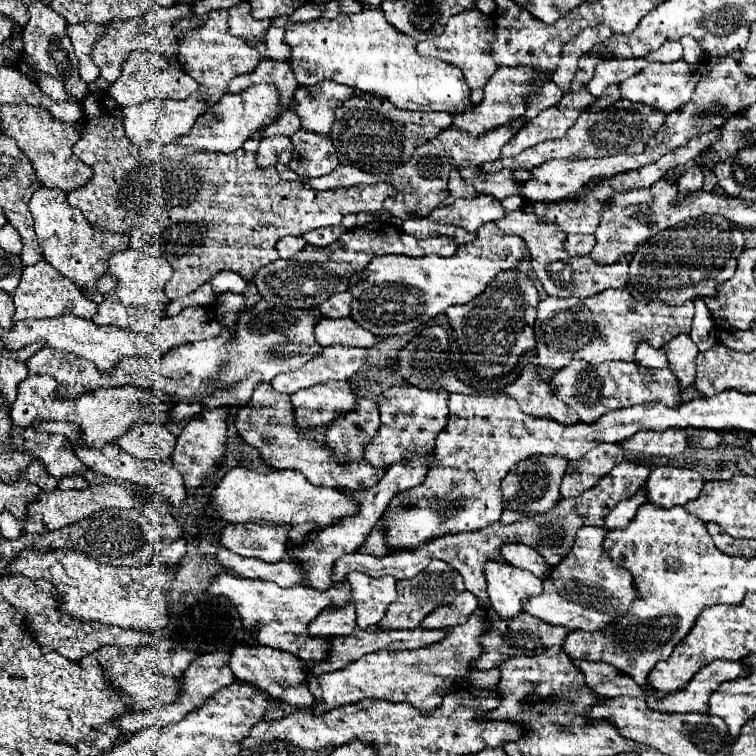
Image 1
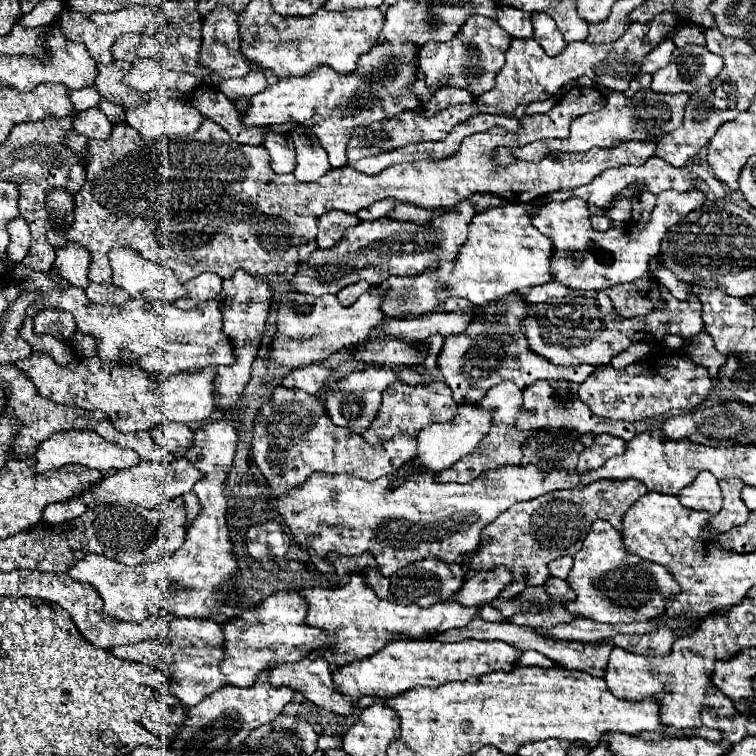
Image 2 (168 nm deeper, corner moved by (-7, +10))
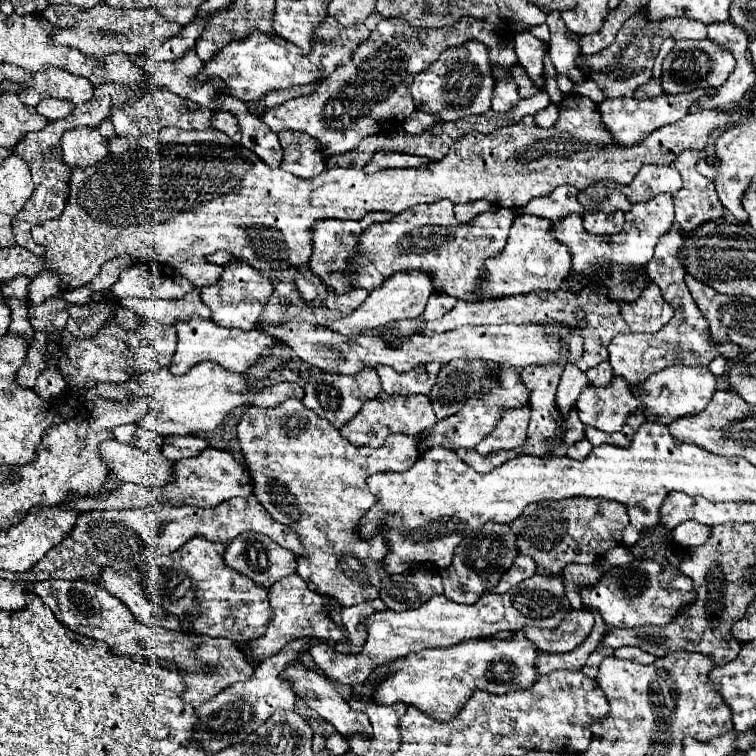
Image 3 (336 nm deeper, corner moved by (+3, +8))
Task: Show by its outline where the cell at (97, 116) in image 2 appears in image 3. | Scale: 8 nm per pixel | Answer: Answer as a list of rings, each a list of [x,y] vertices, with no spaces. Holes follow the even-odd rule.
[[[74,128],[62,134],[62,160],[71,168],[94,166],[110,150],[108,142],[90,128]]]

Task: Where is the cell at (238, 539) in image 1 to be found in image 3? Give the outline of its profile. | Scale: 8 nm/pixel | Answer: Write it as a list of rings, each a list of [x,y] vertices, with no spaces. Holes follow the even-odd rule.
[[[246,532],[234,538],[224,552],[224,562],[266,588],[296,572],[296,556],[256,532]]]

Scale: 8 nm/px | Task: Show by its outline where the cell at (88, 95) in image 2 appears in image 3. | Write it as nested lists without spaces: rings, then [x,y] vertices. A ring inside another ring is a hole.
[[[48,98],[48,100],[42,100],[38,106],[36,106],[36,112],[40,116],[44,116],[48,122],[54,122],[58,118],[66,118],[74,108],[72,106],[66,106],[66,102],[58,102],[58,98]]]

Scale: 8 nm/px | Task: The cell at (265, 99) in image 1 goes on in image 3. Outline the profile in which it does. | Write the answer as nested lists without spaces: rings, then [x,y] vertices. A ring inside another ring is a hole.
[[[384,18],[368,36],[368,40],[356,48],[356,52],[352,54],[352,62],[348,62],[346,66],[338,66],[314,94],[300,96],[266,110],[262,122],[268,124],[272,132],[296,130],[318,138],[324,156],[356,150],[366,136],[382,134],[402,124],[406,116],[414,112],[414,108],[408,108],[412,106],[412,98],[402,100],[402,96],[408,96],[402,94],[402,88],[410,86],[416,74],[424,72],[432,62],[436,62],[440,58],[440,52],[452,46],[462,46],[470,40],[488,46],[490,66],[506,68],[506,78],[494,82],[496,94],[492,94],[492,110],[510,112],[520,100],[518,86],[510,78],[510,68],[518,64],[514,52],[514,34],[510,30],[498,30],[494,24],[478,22],[474,18],[462,18],[462,22],[438,30],[414,28],[408,22],[398,22],[398,18],[394,18],[394,22]]]

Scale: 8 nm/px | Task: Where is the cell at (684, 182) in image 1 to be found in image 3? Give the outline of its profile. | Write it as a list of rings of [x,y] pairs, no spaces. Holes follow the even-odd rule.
[[[658,194],[656,198],[652,198],[648,202],[634,204],[632,210],[626,212],[624,230],[618,236],[588,234],[582,226],[582,218],[574,218],[574,214],[570,214],[570,218],[564,218],[562,222],[554,224],[552,230],[554,230],[554,236],[558,238],[558,242],[566,242],[566,246],[570,246],[572,272],[574,270],[598,270],[598,268],[606,270],[606,266],[620,266],[626,272],[626,270],[632,270],[638,266],[646,266],[646,262],[654,254],[654,246],[656,246],[658,238],[662,234],[666,234],[666,230],[670,230],[670,226],[676,226],[674,204],[670,202],[670,194]]]

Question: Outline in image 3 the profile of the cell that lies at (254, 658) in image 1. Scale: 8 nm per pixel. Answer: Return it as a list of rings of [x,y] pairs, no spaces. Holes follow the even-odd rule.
[[[302,664],[298,666],[290,666],[290,670],[284,670],[284,678],[292,682],[294,686],[294,692],[312,708],[316,710],[326,722],[330,722],[344,738],[352,738],[356,734],[360,736],[366,736],[366,738],[372,738],[372,726],[370,726],[370,720],[364,712],[356,712],[348,706],[346,698],[338,692],[338,688],[328,680],[324,678],[322,674],[318,672],[312,672],[312,670],[306,670]]]

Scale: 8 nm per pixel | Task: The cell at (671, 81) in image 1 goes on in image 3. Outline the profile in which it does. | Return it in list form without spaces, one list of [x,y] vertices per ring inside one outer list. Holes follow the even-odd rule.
[[[680,40],[676,42],[676,64],[674,60],[664,60],[664,72],[662,72],[662,86],[666,94],[684,94],[696,88],[710,88],[710,86],[722,86],[730,72],[734,70],[736,60],[730,54],[730,50],[722,48],[714,40]]]

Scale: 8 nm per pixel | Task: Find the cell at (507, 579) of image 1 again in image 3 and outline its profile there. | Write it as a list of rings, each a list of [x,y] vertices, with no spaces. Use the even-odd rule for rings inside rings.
[[[570,610],[566,622],[558,626],[558,630],[530,630],[526,628],[524,634],[528,640],[536,644],[542,654],[564,654],[580,646],[588,634],[592,632],[594,616],[586,610]]]

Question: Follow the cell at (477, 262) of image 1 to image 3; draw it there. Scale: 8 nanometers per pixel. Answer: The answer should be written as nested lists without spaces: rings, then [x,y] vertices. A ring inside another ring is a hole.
[[[520,214],[510,230],[508,244],[502,254],[486,262],[484,278],[478,286],[480,298],[504,298],[516,294],[528,294],[536,290],[558,290],[572,268],[570,250],[560,244],[552,234],[552,222],[540,216]]]

